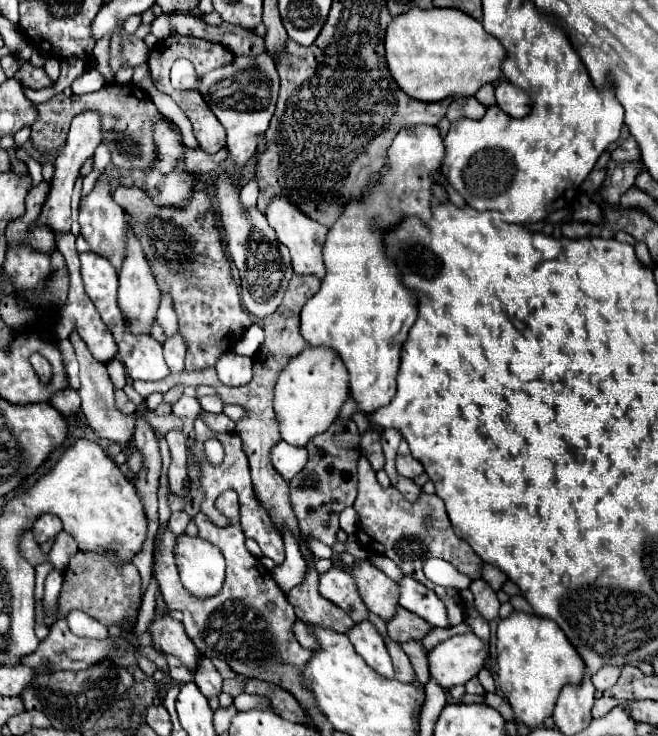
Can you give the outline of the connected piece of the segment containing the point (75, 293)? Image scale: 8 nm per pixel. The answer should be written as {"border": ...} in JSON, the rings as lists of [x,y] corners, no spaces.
{"border":[[[55,233],[55,241],[57,241],[57,249],[63,253],[65,261],[67,261],[67,267],[69,267],[70,287],[69,297],[67,297],[67,303],[59,309],[59,319],[55,323],[53,335],[59,340],[69,338],[71,329],[77,329],[79,335],[83,337],[83,341],[87,343],[89,351],[93,353],[93,357],[101,363],[107,363],[115,357],[117,353],[117,343],[111,335],[111,331],[105,327],[101,315],[97,313],[97,309],[93,307],[93,301],[89,299],[89,295],[85,293],[85,288],[80,272],[80,260],[79,253],[75,249],[75,235],[73,233]]]}

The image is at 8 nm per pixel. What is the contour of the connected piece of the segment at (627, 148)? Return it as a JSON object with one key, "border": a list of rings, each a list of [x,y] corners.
{"border":[[[627,137],[627,139],[621,143],[621,147],[617,147],[617,149],[611,153],[611,157],[613,157],[615,163],[637,163],[637,161],[641,161],[641,157],[639,157],[639,147],[637,147],[637,143],[635,143],[633,137]]]}

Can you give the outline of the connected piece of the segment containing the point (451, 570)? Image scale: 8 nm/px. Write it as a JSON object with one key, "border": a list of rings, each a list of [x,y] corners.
{"border":[[[427,559],[423,565],[423,573],[431,583],[443,585],[443,587],[465,589],[471,583],[471,579],[467,575],[459,573],[451,563],[447,563],[443,559]]]}

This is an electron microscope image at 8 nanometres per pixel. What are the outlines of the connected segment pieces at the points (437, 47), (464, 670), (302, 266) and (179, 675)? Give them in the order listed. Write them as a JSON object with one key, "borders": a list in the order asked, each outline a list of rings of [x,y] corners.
{"borders":[[[[411,9],[395,17],[385,33],[385,59],[401,91],[425,103],[445,97],[475,95],[485,83],[495,83],[505,47],[483,25],[457,9]]],[[[455,635],[441,641],[427,653],[431,679],[435,679],[441,689],[449,691],[451,687],[463,685],[477,675],[487,655],[489,647],[485,647],[477,635]]],[[[273,195],[273,199],[267,205],[267,221],[269,225],[275,229],[277,239],[287,245],[287,249],[291,251],[291,261],[293,261],[293,269],[295,273],[315,273],[319,279],[323,279],[325,275],[325,265],[323,265],[323,243],[325,243],[325,235],[327,235],[327,227],[317,223],[315,219],[311,219],[309,215],[301,213],[301,209],[297,209],[297,205],[293,203],[293,199],[289,199],[287,195]]],[[[161,653],[161,655],[169,661],[169,675],[171,675],[175,681],[181,681],[181,683],[193,681],[193,675],[187,671],[187,667],[185,667],[179,659],[175,659],[175,657],[171,657],[171,655],[165,655],[165,653]]]]}

